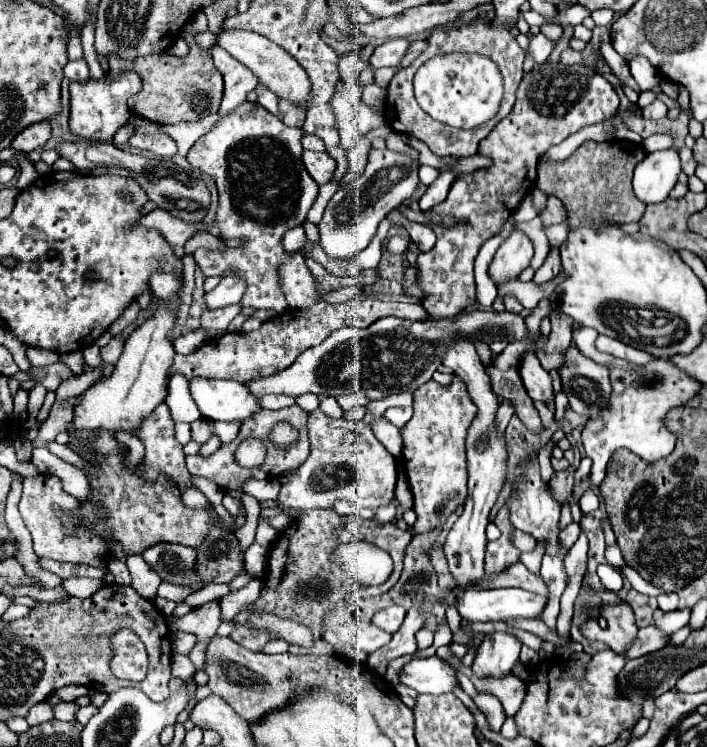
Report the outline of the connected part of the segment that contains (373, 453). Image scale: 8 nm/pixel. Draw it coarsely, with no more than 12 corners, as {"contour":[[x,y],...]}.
{"contour":[[307,422],[311,454],[279,508],[365,508],[395,496],[397,462],[363,422]]}

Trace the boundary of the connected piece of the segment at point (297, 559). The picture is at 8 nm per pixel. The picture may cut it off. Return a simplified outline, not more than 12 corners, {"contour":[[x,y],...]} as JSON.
{"contour":[[311,510],[269,552],[257,610],[287,610],[311,626],[345,600],[331,552],[367,540],[403,568],[411,532],[395,524]]}

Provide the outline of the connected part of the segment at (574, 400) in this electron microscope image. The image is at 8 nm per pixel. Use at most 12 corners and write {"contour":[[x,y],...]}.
{"contour":[[569,346],[559,376],[571,410],[595,416],[609,370]]}

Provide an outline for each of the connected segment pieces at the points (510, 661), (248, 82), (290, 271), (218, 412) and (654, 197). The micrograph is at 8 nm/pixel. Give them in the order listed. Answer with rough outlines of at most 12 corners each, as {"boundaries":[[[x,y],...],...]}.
{"boundaries":[[[485,634],[473,674],[505,676],[519,662],[521,640]],[[223,48],[209,54],[225,76],[217,116],[235,110],[257,86],[257,76]],[[301,252],[281,264],[291,310],[307,310],[335,290],[315,286]],[[191,378],[207,420],[241,422],[259,400],[235,380]],[[673,148],[649,154],[635,168],[635,196],[667,200],[681,172]]]}

